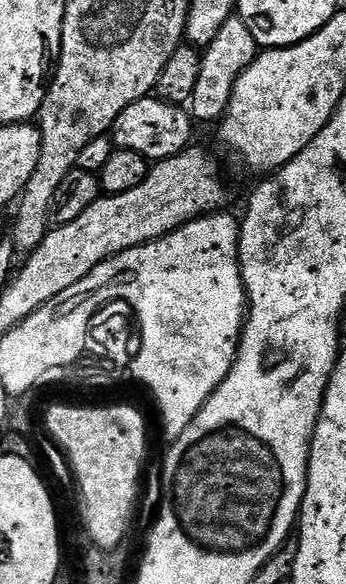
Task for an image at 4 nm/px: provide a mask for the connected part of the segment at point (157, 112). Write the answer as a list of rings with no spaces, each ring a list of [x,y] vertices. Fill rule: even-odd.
[[[151,94],[143,100],[132,102],[114,119],[112,139],[115,148],[136,150],[146,160],[157,162],[178,156],[191,147],[196,121],[181,104],[169,104]]]

